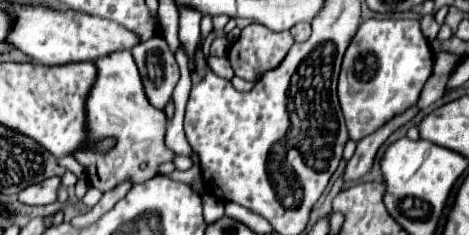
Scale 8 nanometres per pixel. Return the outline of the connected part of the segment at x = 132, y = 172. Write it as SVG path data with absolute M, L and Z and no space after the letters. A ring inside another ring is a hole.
M120 51L102 57L94 61L94 65L98 67L98 79L86 101L90 143L100 141L104 137L116 137L118 143L108 153L94 153L92 149L80 149L74 153L74 157L86 167L90 185L100 191L110 191L124 181L144 183L158 175L158 167L162 163L172 161L176 157L176 153L170 151L164 143L168 117L164 111L156 111L156 107L150 107L150 101L142 91L142 77L138 73L138 67L130 51ZM146 161L148 167L140 169L140 165Z

